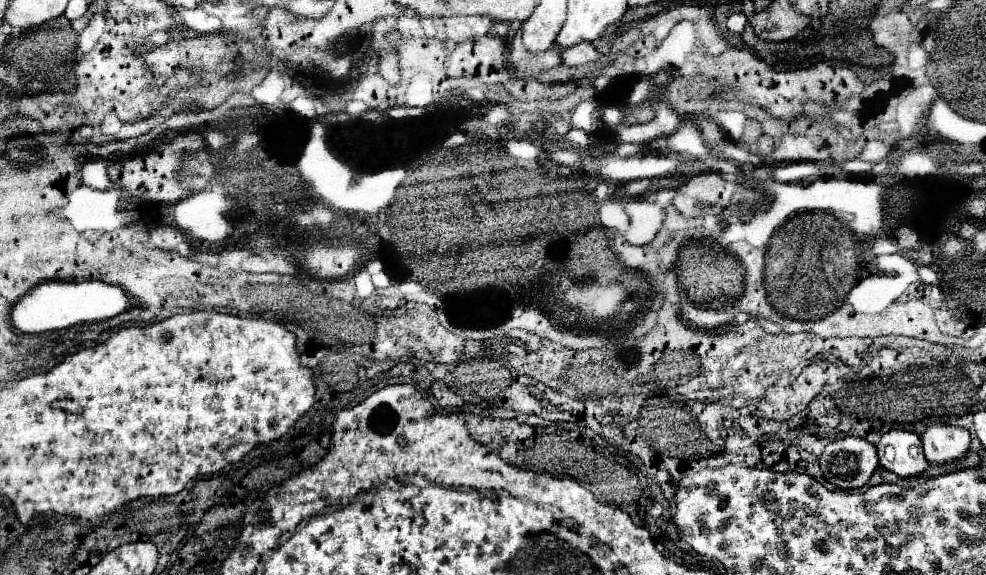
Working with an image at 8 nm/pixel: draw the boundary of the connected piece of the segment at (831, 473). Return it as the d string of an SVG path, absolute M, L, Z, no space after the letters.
M842 436L830 442L820 456L820 470L836 488L864 486L878 468L876 448L856 436Z

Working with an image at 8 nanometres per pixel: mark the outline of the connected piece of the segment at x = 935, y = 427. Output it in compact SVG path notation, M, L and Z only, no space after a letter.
M928 424L920 434L924 456L934 464L956 460L968 452L970 434L966 428L948 424Z

